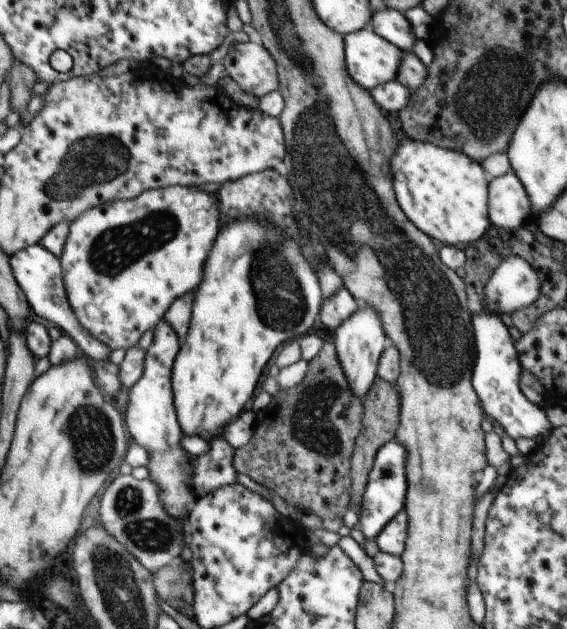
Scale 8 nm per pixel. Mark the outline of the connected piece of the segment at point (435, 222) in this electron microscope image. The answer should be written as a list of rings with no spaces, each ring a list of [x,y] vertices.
[[[402,140],[398,154],[392,160],[394,160],[392,174],[394,174],[396,198],[416,228],[420,228],[430,238],[440,240],[442,244],[452,244],[459,248],[464,244],[472,244],[484,236],[484,232],[492,224],[488,218],[489,182],[484,177],[484,169],[479,162],[460,151],[443,149],[432,143],[414,142],[414,140]]]

